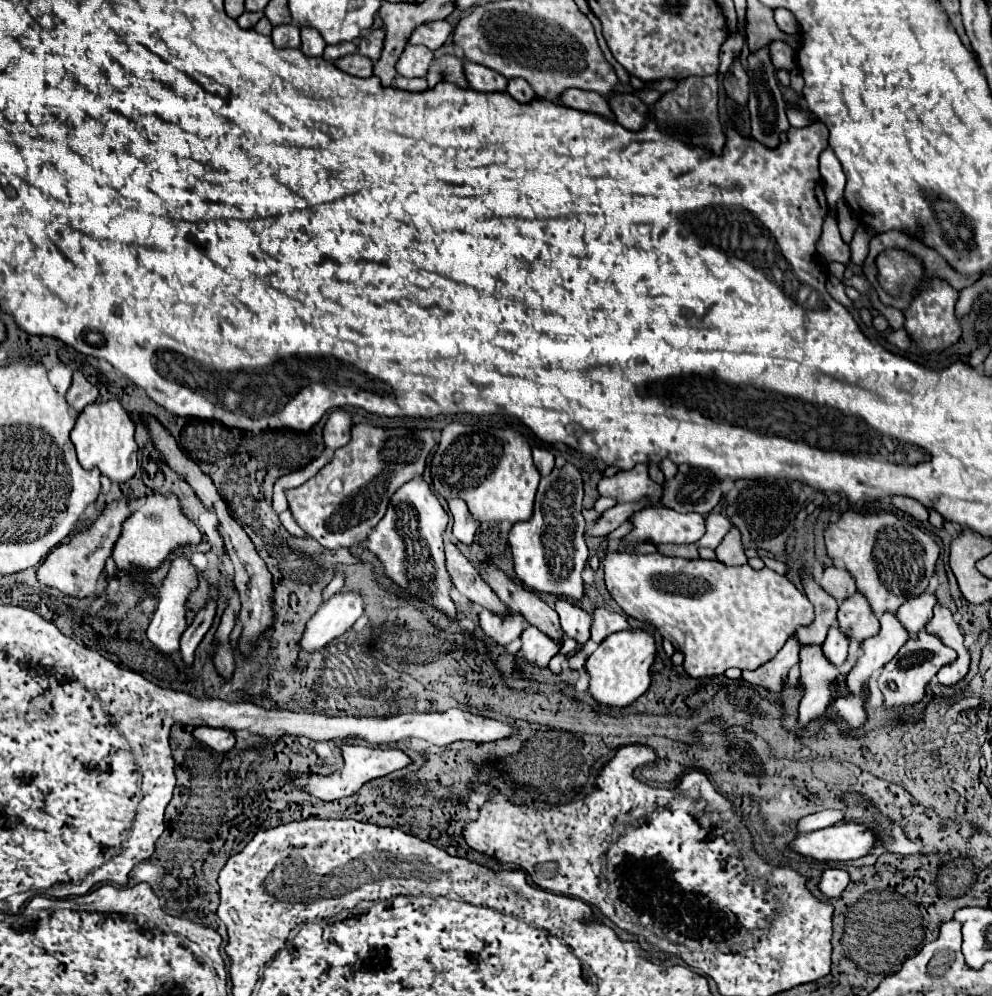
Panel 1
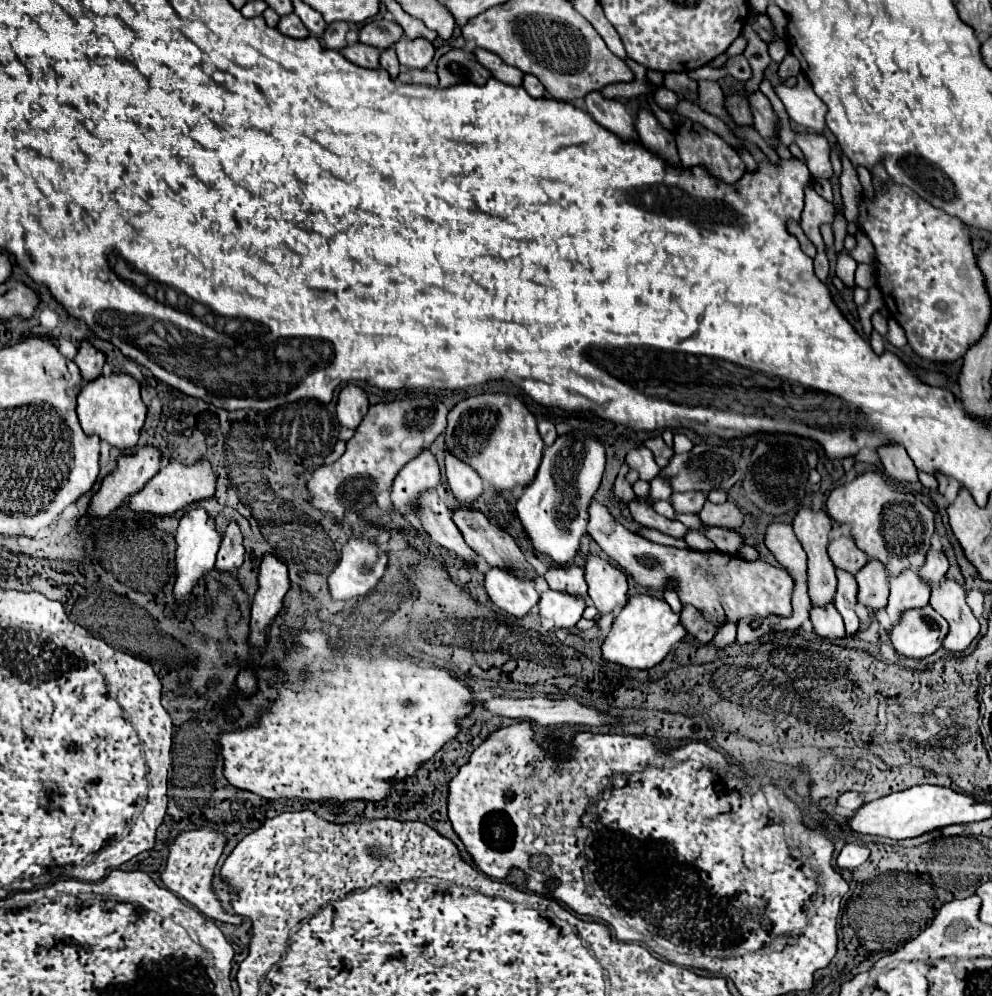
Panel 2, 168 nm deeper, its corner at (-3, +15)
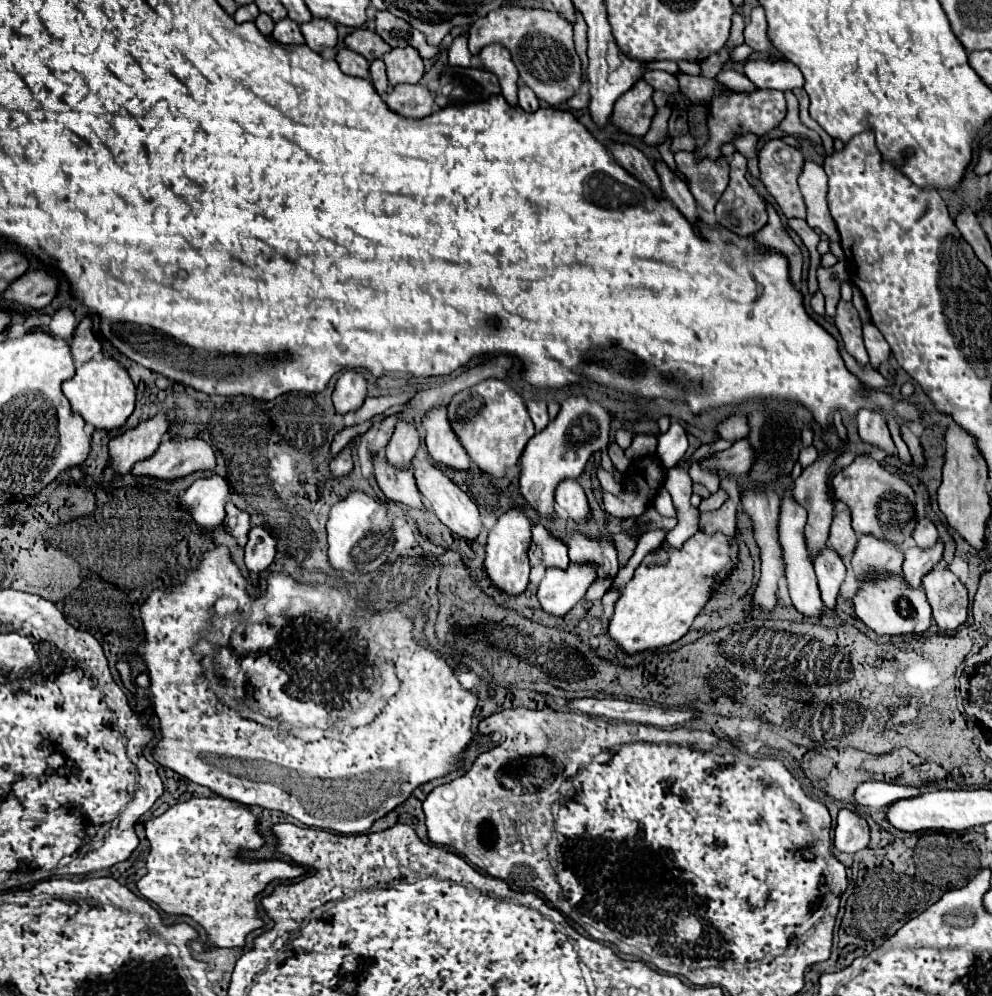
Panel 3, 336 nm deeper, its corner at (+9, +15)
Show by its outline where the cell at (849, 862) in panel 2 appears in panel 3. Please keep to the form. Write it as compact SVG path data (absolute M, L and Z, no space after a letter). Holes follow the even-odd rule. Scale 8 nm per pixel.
M842 808L838 812L838 824L836 824L836 838L834 846L840 852L854 854L862 848L866 848L870 842L870 826L866 818L862 818L852 808Z

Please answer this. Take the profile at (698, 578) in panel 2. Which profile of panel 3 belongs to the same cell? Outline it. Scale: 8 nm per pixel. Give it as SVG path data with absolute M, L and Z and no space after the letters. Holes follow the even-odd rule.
M562 480L562 484L558 484L558 492L554 496L556 496L556 504L560 508L564 508L570 518L574 518L574 520L588 518L588 514L590 514L588 500L586 500L582 486L576 480Z

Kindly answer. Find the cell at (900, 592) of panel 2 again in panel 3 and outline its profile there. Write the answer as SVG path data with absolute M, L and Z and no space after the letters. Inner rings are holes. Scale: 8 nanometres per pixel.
M938 540L934 548L918 548L918 546L906 548L904 566L902 566L902 574L906 582L916 588L922 582L922 576L928 574L942 560L942 552L944 552L942 540Z

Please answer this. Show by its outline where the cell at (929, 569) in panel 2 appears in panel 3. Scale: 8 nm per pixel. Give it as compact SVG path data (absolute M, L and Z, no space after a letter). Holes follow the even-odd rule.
M926 516L918 518L918 524L914 528L914 540L916 540L916 544L920 548L928 548L928 546L936 544L938 532L936 532L936 526L934 526L934 522L930 518L926 518Z

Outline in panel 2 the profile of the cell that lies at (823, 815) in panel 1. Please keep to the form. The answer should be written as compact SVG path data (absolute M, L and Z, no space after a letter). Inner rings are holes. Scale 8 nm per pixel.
M846 792L846 794L842 794L842 796L838 798L836 808L846 808L846 810L854 812L854 810L856 810L856 808L860 808L862 804L864 804L864 800L862 800L856 792Z

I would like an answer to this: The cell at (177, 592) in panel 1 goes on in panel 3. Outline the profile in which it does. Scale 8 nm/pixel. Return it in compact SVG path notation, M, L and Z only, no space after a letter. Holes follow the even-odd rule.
M214 474L208 478L198 478L180 498L180 504L192 512L198 526L202 526L204 530L214 530L218 524L222 524L226 516L224 502L228 494L228 480L224 476Z

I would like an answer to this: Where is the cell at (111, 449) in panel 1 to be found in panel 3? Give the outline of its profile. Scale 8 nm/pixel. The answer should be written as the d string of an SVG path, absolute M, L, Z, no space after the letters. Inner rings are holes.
M110 358L88 360L86 364L78 366L76 374L62 384L62 392L70 400L74 412L78 412L94 428L104 430L120 428L132 414L136 400L136 386L130 380L128 372L116 360Z

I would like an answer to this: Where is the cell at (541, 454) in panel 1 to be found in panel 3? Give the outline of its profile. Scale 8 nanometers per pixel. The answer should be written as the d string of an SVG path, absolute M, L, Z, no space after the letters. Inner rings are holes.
M530 400L528 402L528 412L530 412L530 418L532 418L532 422L534 422L534 426L536 426L536 430L540 432L542 428L546 428L546 424L548 424L548 406L546 406L546 402L534 402L534 400Z

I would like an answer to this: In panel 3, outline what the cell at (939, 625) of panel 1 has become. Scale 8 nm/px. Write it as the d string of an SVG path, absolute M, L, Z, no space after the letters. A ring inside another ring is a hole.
M934 566L922 578L936 624L942 630L956 630L968 614L968 592L954 572L946 566Z

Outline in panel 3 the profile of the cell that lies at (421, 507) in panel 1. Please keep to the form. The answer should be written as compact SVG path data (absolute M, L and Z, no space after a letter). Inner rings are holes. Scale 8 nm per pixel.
M400 420L394 426L394 432L390 436L390 442L386 446L386 458L396 466L410 466L410 460L414 458L416 450L420 446L420 436L418 436L418 426L406 420Z

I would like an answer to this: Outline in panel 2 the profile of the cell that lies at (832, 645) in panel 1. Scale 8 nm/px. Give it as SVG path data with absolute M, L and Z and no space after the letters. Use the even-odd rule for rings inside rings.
M836 570L838 574L838 590L834 596L834 606L838 608L840 616L844 618L844 628L846 634L852 636L858 632L858 616L856 616L856 580L852 574L844 572L844 570Z

